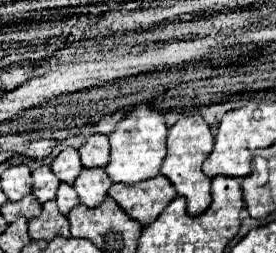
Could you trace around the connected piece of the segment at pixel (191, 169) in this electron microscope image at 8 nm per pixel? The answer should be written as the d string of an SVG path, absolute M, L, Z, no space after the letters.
M179 114L177 122L167 130L167 156L163 160L161 174L171 180L179 196L187 198L187 212L193 216L199 216L211 204L211 180L201 170L201 164L211 150L213 150L211 128L197 114L193 116Z

